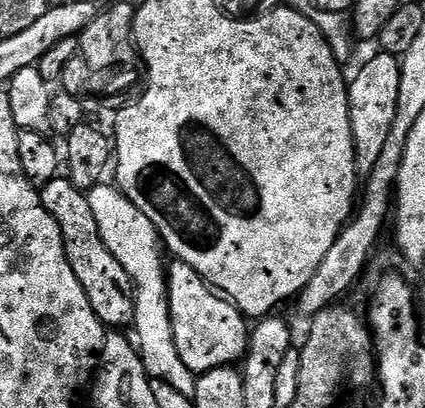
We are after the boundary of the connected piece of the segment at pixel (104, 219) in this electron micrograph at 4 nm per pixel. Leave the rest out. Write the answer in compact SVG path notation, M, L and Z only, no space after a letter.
M98 186L92 189L89 196L91 211L95 213L95 222L99 222L99 230L103 242L107 242L107 250L111 250L115 258L119 258L123 270L127 270L127 274L133 279L137 305L132 327L137 328L135 340L139 345L141 361L150 377L174 381L177 372L179 373L179 361L173 345L173 331L169 317L167 264L166 261L161 261L163 248L159 243L157 228L121 193L120 188L116 186L104 188Z

